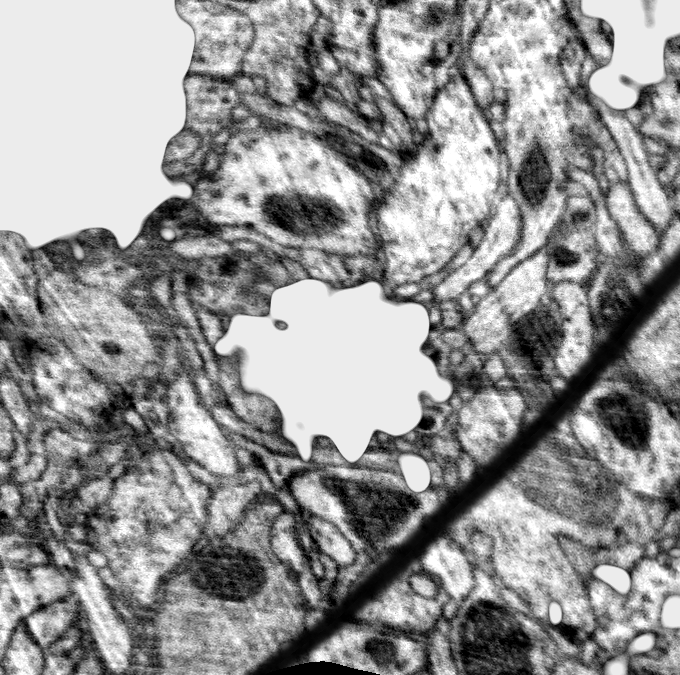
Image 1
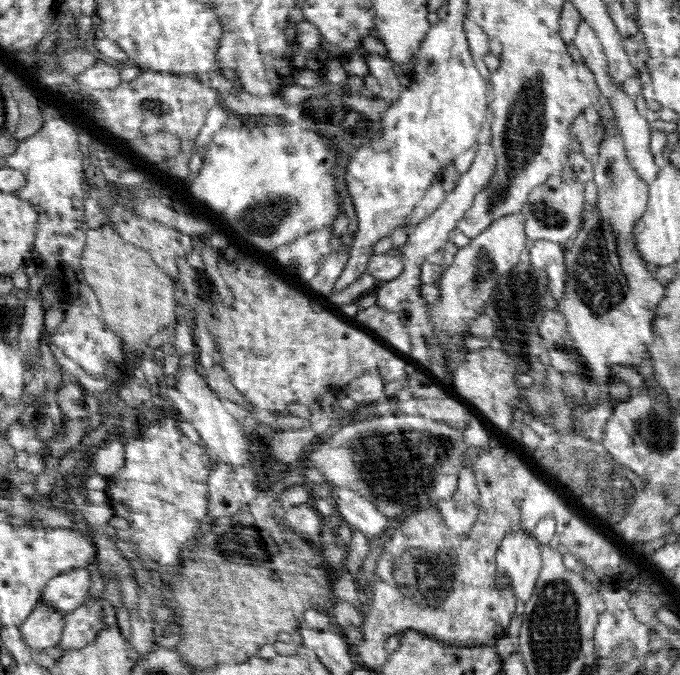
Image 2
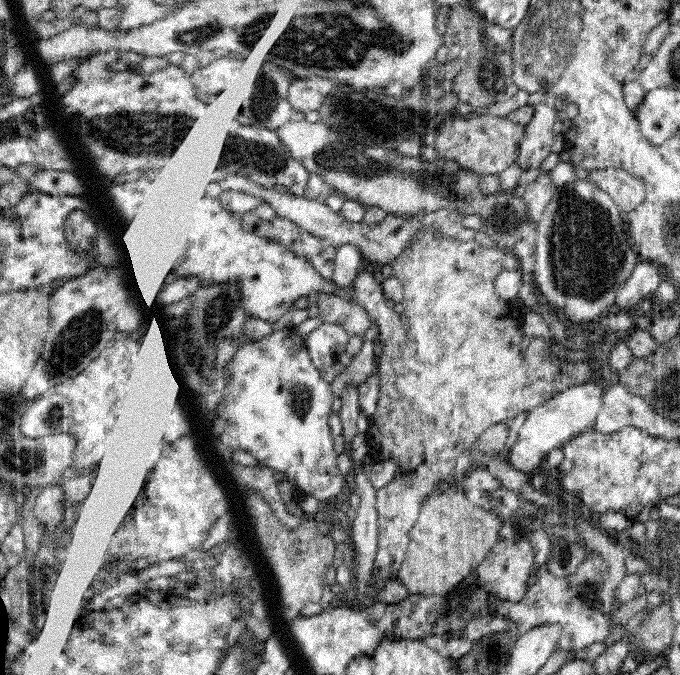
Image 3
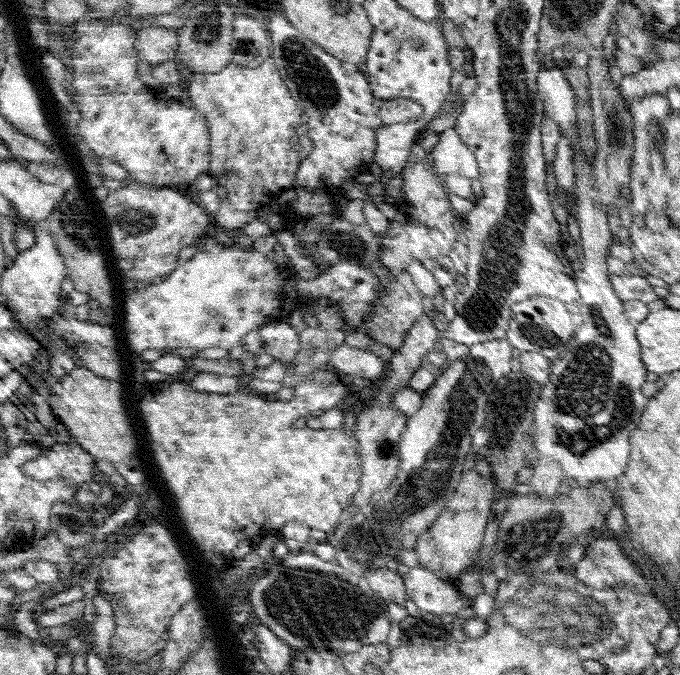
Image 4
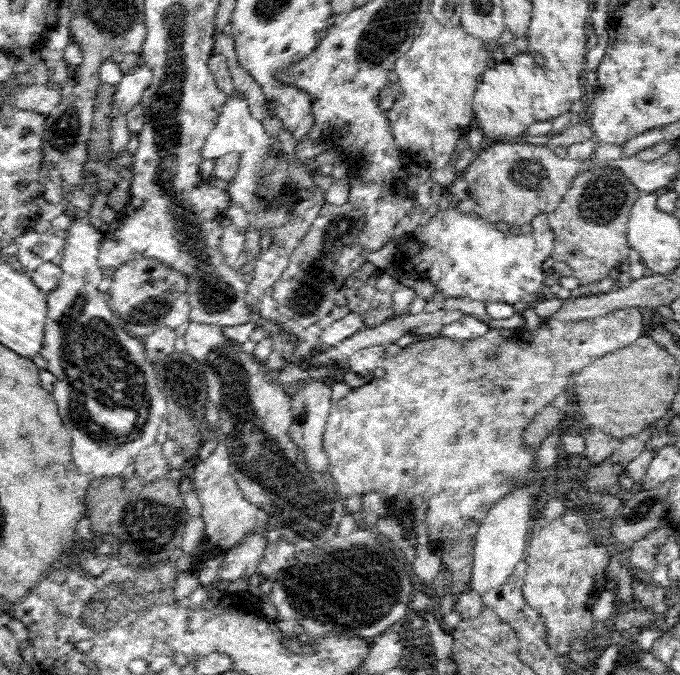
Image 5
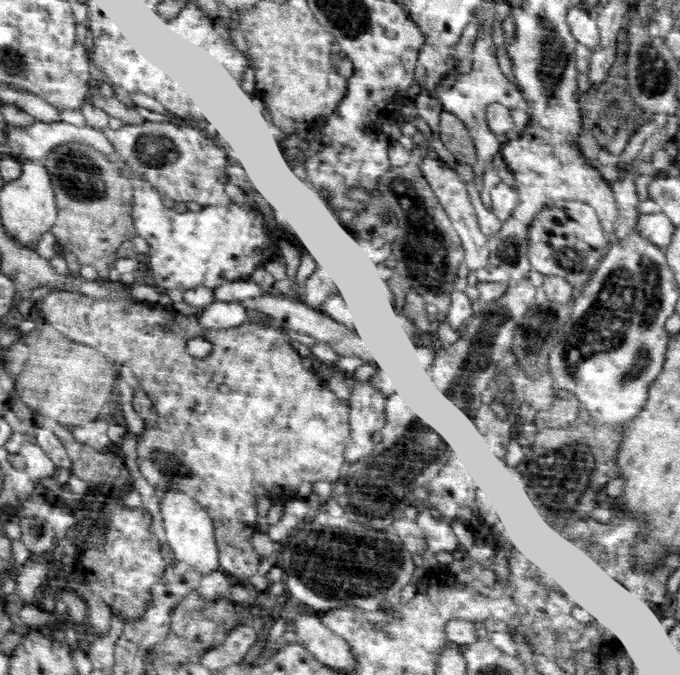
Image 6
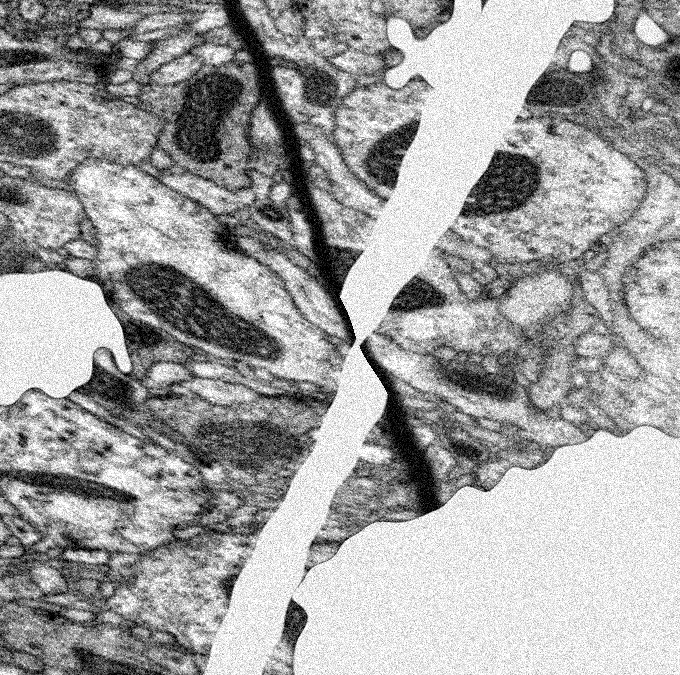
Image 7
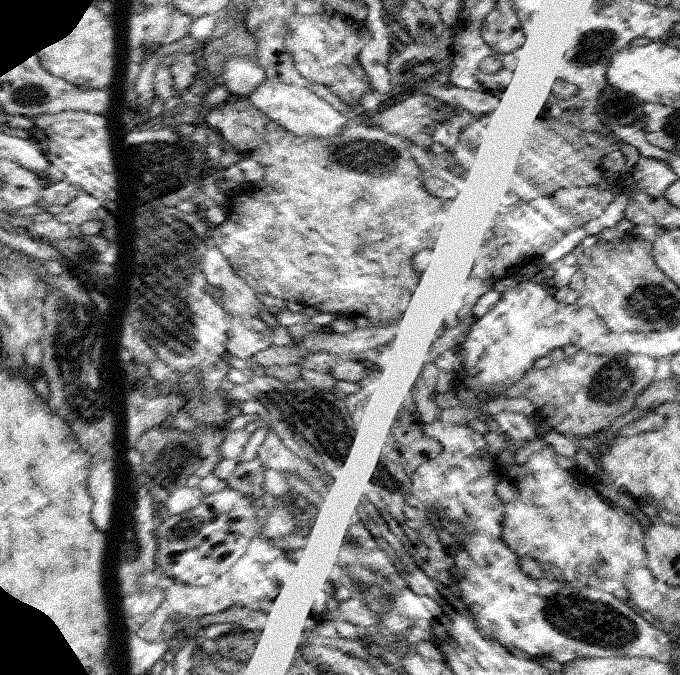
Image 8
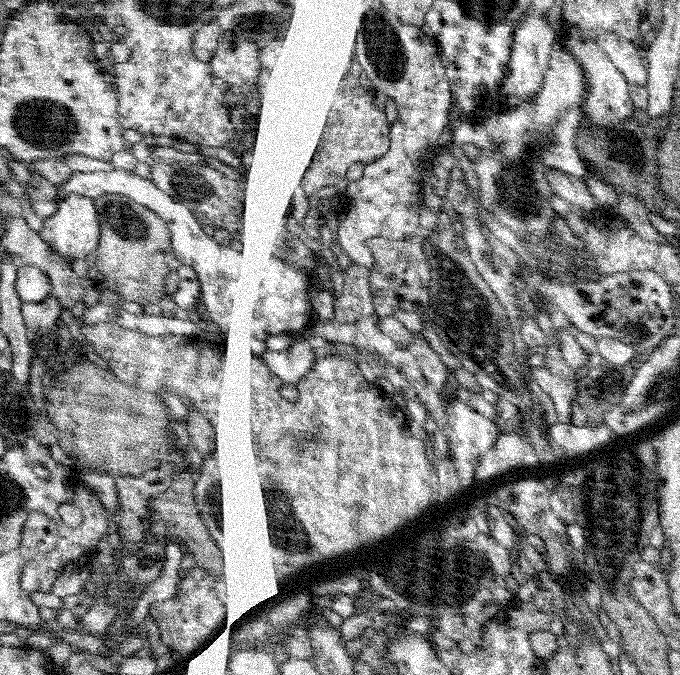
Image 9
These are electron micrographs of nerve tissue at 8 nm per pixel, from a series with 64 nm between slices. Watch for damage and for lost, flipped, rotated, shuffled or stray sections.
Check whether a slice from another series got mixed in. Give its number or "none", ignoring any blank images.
7

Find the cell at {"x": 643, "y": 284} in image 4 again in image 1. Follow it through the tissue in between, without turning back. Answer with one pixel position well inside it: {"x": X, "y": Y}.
{"x": 655, "y": 204}

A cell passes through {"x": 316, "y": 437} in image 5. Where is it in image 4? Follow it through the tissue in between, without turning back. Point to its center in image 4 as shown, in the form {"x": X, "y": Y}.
{"x": 379, "y": 428}

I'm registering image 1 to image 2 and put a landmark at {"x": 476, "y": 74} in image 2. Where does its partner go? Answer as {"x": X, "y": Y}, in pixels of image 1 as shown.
{"x": 485, "y": 128}

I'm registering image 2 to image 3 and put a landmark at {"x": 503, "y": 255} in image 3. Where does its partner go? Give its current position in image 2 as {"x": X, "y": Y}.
{"x": 390, "y": 386}

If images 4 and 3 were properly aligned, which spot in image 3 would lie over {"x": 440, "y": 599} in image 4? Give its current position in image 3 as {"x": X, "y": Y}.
{"x": 543, "y": 137}

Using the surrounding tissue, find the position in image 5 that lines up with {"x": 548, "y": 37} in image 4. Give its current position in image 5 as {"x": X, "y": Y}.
{"x": 138, "y": 42}

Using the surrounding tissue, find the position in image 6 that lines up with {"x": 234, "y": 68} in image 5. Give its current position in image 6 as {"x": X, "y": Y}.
{"x": 484, "y": 19}

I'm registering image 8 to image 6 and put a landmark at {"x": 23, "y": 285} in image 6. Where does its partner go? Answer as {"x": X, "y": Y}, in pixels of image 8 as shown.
{"x": 635, "y": 196}

